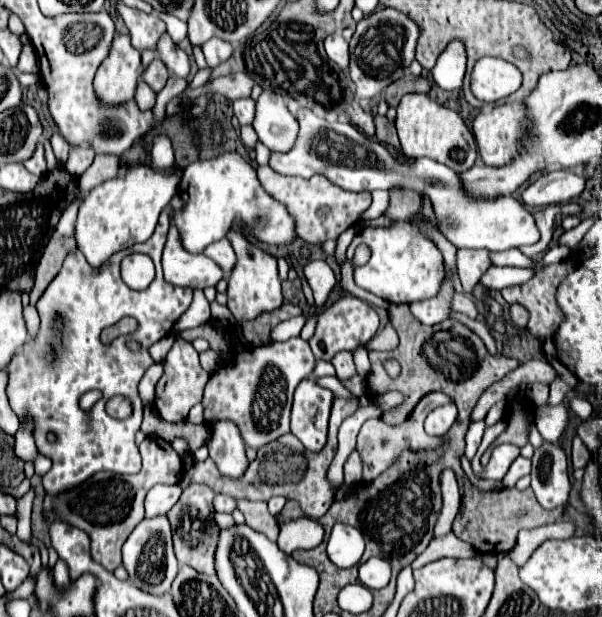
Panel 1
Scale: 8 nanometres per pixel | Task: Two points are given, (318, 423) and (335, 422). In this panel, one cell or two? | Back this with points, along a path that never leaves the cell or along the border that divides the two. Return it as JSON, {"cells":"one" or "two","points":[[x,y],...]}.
{"cells":"two","points":[[291,432],[298,437],[306,449],[315,452],[322,451],[328,442],[329,418],[335,397]]}

